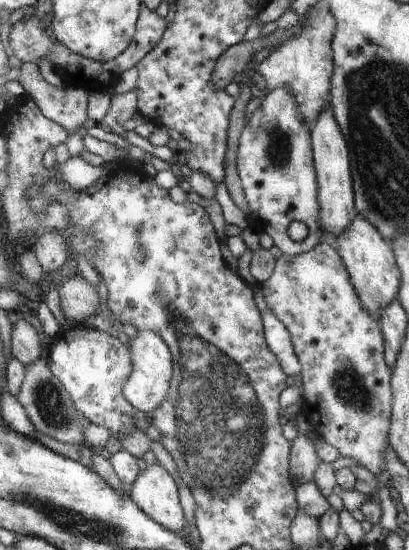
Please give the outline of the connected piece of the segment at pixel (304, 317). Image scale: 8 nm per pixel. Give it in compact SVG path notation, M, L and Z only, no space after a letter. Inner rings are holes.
M318 243L310 251L291 256L282 254L275 260L272 275L261 285L272 313L287 327L301 365L303 414L316 425L316 436L338 449L341 456L351 457L357 465L374 475L386 470L389 432L392 427L392 369L386 362L386 339L378 319L372 317L360 301L347 267L336 248Z

